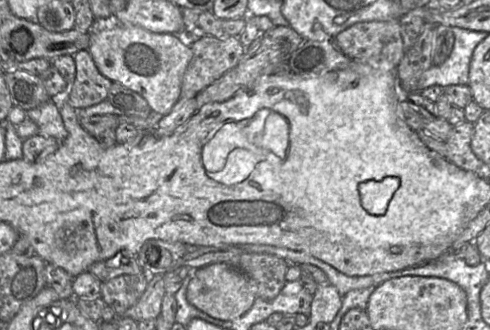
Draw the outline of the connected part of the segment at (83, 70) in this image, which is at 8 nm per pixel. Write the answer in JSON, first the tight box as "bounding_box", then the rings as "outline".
{"bounding_box":[68,50,112,109],"outline":[[[88,50],[74,56],[76,76],[68,89],[68,102],[75,109],[87,108],[107,99],[112,81],[96,67]]]}

